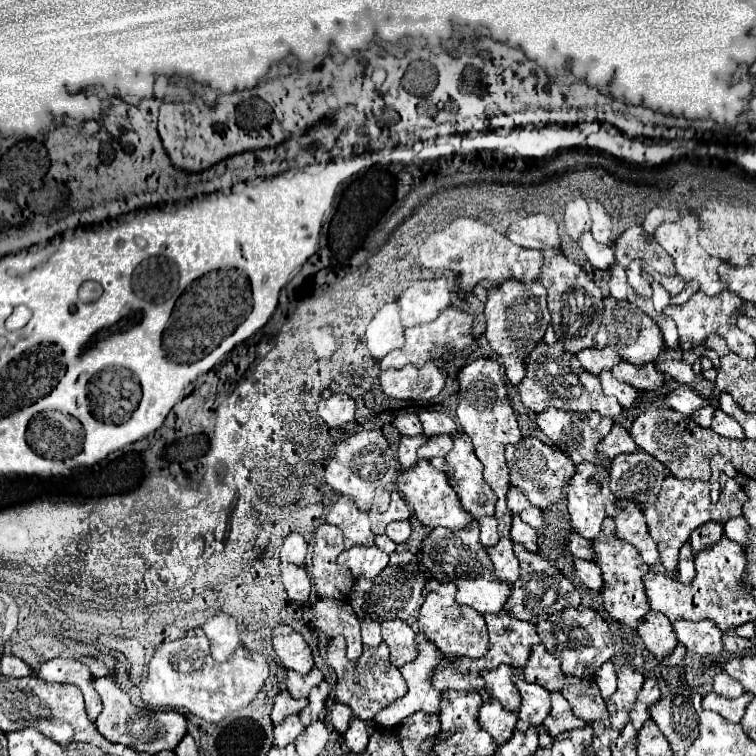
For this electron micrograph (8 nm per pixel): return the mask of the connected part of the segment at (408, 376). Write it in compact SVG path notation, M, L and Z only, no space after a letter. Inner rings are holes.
M434 362L424 368L412 364L400 370L384 370L380 374L380 386L386 396L400 400L430 400L444 388L444 376Z

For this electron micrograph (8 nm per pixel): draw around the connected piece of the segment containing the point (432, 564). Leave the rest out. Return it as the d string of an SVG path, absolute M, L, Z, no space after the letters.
M476 520L470 526L466 526L466 530L434 528L424 540L422 564L426 572L436 580L452 582L458 586L458 602L462 606L470 606L480 614L488 614L488 612L500 614L504 612L504 602L508 600L508 594L512 594L512 586L496 578L496 572L492 570L492 560L482 548L478 534L480 534L480 528Z

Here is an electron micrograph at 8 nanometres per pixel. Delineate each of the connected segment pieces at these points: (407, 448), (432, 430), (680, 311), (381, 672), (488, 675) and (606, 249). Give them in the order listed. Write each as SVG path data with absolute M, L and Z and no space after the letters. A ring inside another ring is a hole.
M420 434L420 436L402 436L400 438L400 444L398 444L398 458L400 458L400 464L402 464L402 470L412 470L412 466L416 466L416 450L426 442L426 438Z
M422 410L418 416L420 416L420 422L424 426L426 436L438 436L438 434L452 436L452 434L456 434L456 422L444 412Z
M696 292L686 304L682 306L666 306L664 314L670 316L676 326L678 326L678 334L680 334L680 348L692 348L692 346L700 346L706 342L708 334L720 334L720 338L726 340L728 348L734 350L734 328L736 328L736 316L740 316L744 312L744 300L738 298L736 294L730 292L720 292L716 296L706 296L702 292ZM728 314L726 320L718 320L714 316L722 316Z
M332 638L328 642L326 658L338 676L336 700L342 704L348 704L352 708L354 716L358 716L362 720L374 720L374 716L380 710L384 710L384 706L392 704L394 700L398 700L400 696L406 694L406 682L404 682L400 670L390 664L390 650L388 650L386 642L380 642L380 646L376 646L376 648L364 646L362 656L356 662L352 662L346 658L344 638Z
M498 666L494 670L484 670L486 680L486 692L488 696L494 696L506 710L518 710L520 708L520 692L516 690L514 676L516 668L512 666Z
M584 234L580 238L580 248L584 250L586 258L590 260L590 264L598 270L608 270L612 266L612 262L616 262L614 258L614 250L610 246L604 246L604 244L598 244L592 234Z

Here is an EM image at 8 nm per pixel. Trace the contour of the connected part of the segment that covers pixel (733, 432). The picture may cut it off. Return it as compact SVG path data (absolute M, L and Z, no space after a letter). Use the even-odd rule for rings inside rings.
M716 408L714 412L714 420L712 420L712 430L720 436L726 436L726 438L738 438L742 440L744 438L744 432L742 432L742 426L730 418L728 414L724 414L720 408Z

